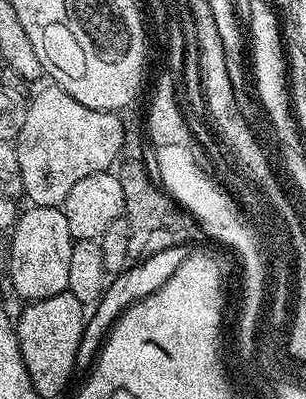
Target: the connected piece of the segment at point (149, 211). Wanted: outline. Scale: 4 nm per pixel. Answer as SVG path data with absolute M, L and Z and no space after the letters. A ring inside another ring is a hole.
M124 160L117 165L116 175L120 178L120 187L124 190L124 215L130 229L130 248L134 255L141 258L150 255L155 242L160 250L190 246L194 240L194 232L196 233L194 217L185 208L181 208L169 192L159 187L149 167L146 169L138 160ZM154 236L158 236L158 241L154 241Z

